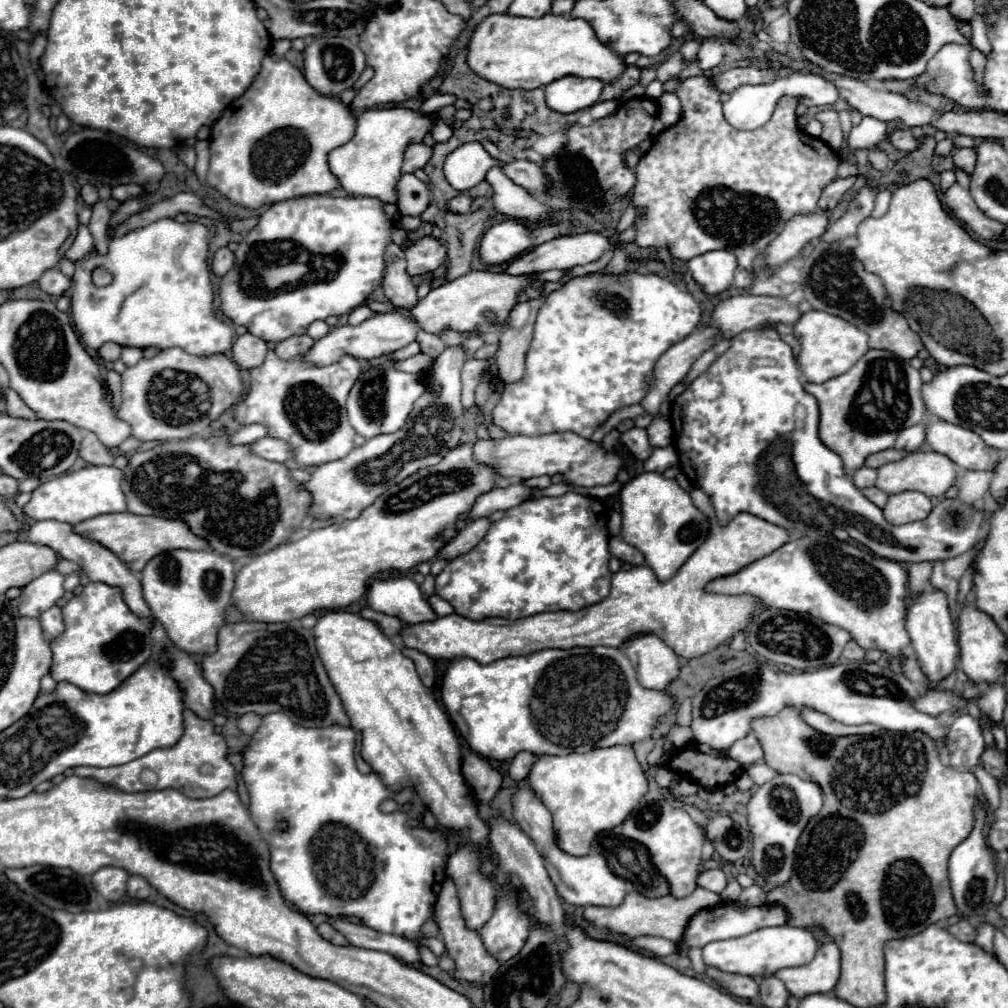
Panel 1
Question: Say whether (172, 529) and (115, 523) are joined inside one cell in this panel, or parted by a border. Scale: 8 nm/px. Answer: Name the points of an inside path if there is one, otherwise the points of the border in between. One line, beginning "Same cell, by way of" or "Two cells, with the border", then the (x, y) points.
Same cell, by way of (144, 527)

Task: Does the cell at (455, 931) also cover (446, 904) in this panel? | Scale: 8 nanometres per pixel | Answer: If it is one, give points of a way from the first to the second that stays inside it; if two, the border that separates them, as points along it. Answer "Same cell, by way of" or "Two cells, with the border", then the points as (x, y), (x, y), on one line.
Same cell, by way of (456, 917)

